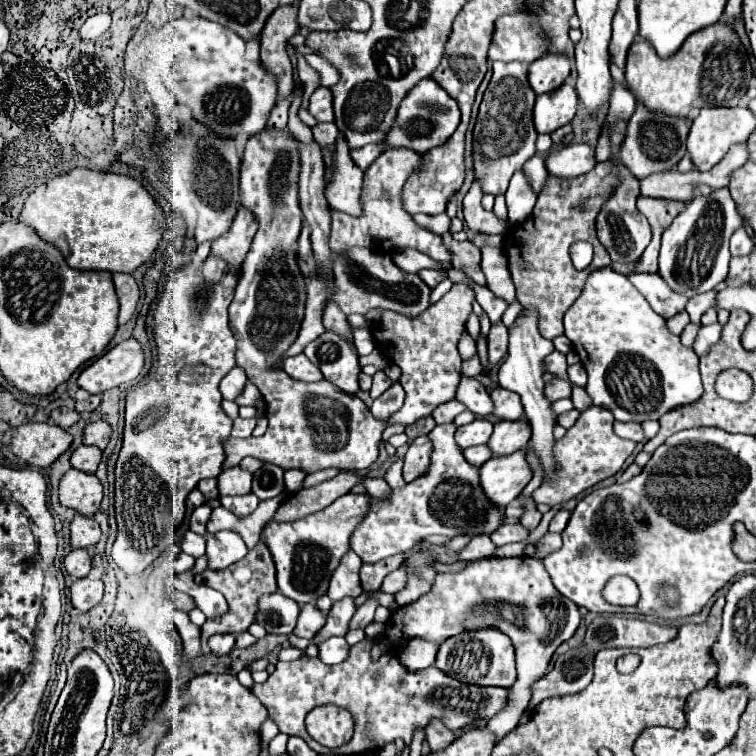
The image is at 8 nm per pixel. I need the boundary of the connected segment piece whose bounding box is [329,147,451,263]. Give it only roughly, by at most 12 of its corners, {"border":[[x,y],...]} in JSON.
{"border":[[385,149],[365,171],[363,209],[331,211],[333,253],[415,247],[451,249],[407,213],[403,187],[423,153]]}

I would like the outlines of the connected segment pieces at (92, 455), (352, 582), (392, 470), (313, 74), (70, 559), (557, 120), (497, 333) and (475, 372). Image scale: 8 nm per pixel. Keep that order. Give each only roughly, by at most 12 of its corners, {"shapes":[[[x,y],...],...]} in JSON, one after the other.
{"shapes":[[[79,445],[71,455],[71,465],[85,473],[95,473],[101,449]],[[353,551],[333,573],[331,601],[363,593],[359,579],[363,561]],[[395,461],[385,473],[393,489],[405,485],[401,477],[403,461]],[[297,55],[297,73],[303,81],[301,107],[309,107],[309,97],[319,87],[319,73]],[[73,549],[63,561],[75,579],[87,577],[91,555],[87,549]],[[563,83],[537,97],[533,123],[537,133],[553,133],[571,123],[577,91]],[[503,323],[487,335],[485,371],[493,369],[507,353],[507,329]],[[479,355],[463,361],[463,377],[479,377]]]}

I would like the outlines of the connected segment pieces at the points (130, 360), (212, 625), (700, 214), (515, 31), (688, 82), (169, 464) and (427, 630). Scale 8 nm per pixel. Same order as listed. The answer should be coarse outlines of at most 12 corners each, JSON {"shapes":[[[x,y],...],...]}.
{"shapes":[[[135,337],[109,349],[77,379],[91,395],[133,381],[145,365]],[[257,543],[237,565],[203,571],[195,583],[221,591],[225,617],[205,621],[213,635],[245,633],[259,599],[277,593],[269,549]],[[729,189],[697,195],[665,229],[659,275],[685,297],[729,273],[743,225]],[[527,13],[495,23],[489,59],[533,63],[547,53]],[[713,23],[667,59],[637,37],[625,79],[653,111],[733,107],[751,63]],[[237,273],[169,275],[127,393],[111,557],[143,573],[231,433]],[[541,559],[469,561],[391,613],[385,655],[415,637],[443,643],[495,627],[515,647],[509,709],[517,727],[533,683],[581,615]]]}

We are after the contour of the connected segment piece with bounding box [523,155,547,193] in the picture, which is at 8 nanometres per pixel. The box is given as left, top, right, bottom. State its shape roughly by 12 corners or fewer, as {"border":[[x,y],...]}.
{"border":[[533,155],[529,163],[523,165],[533,179],[533,189],[541,191],[547,179],[545,161],[539,155]]}

